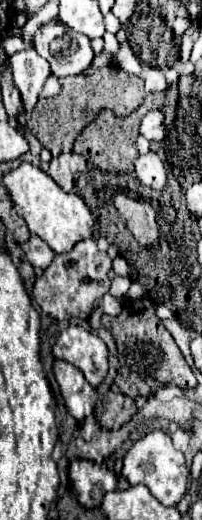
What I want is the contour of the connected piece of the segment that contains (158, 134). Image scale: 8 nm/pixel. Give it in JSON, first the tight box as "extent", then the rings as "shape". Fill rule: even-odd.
{"extent":[139,110,165,140],"shape":[[[149,110],[143,118],[141,118],[141,126],[139,132],[147,138],[147,140],[163,140],[165,138],[165,126],[163,126],[163,112],[161,110]]]}

